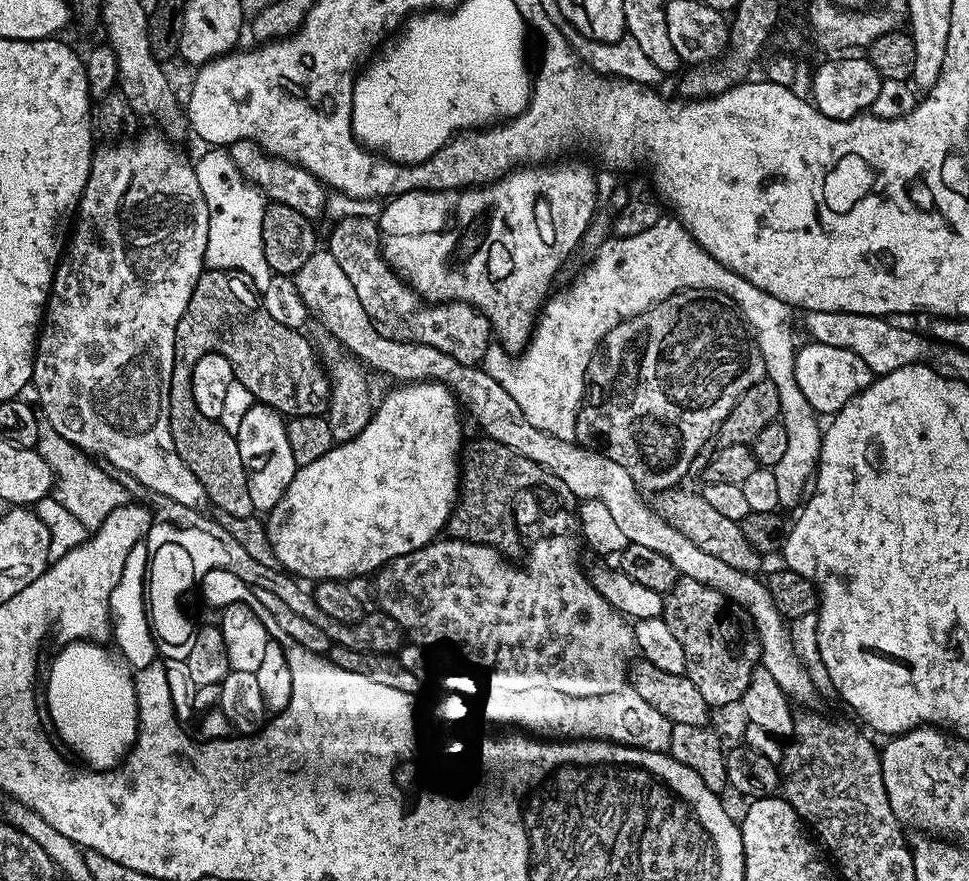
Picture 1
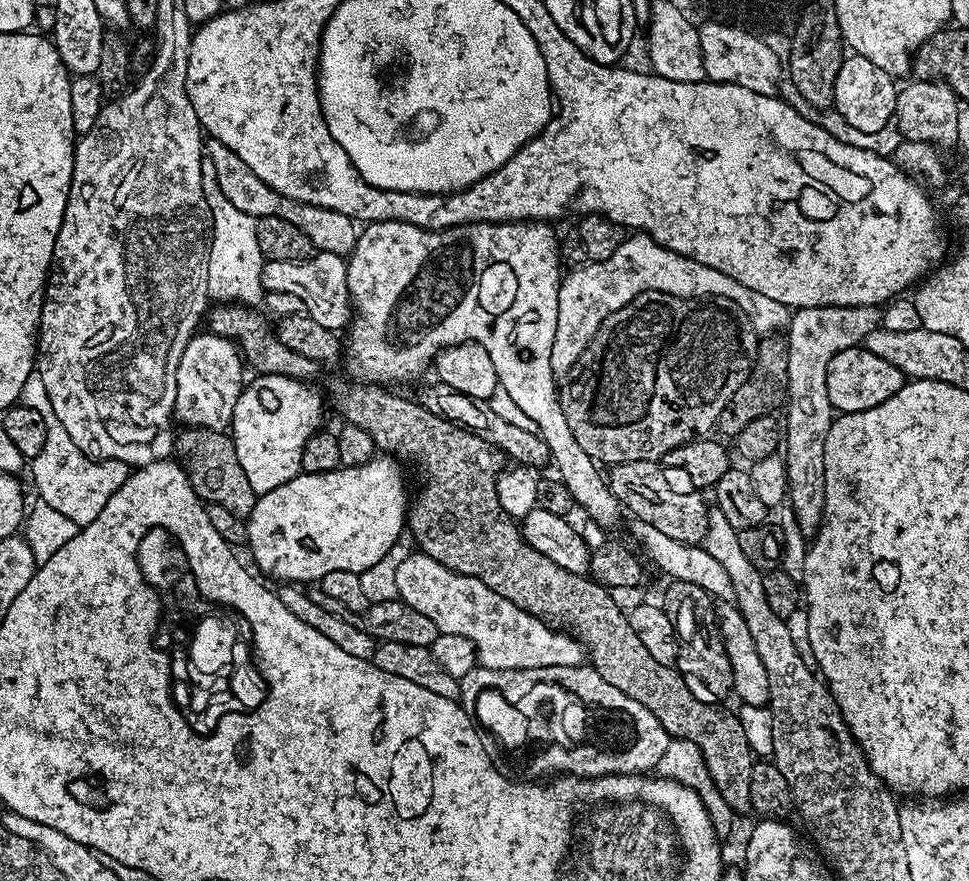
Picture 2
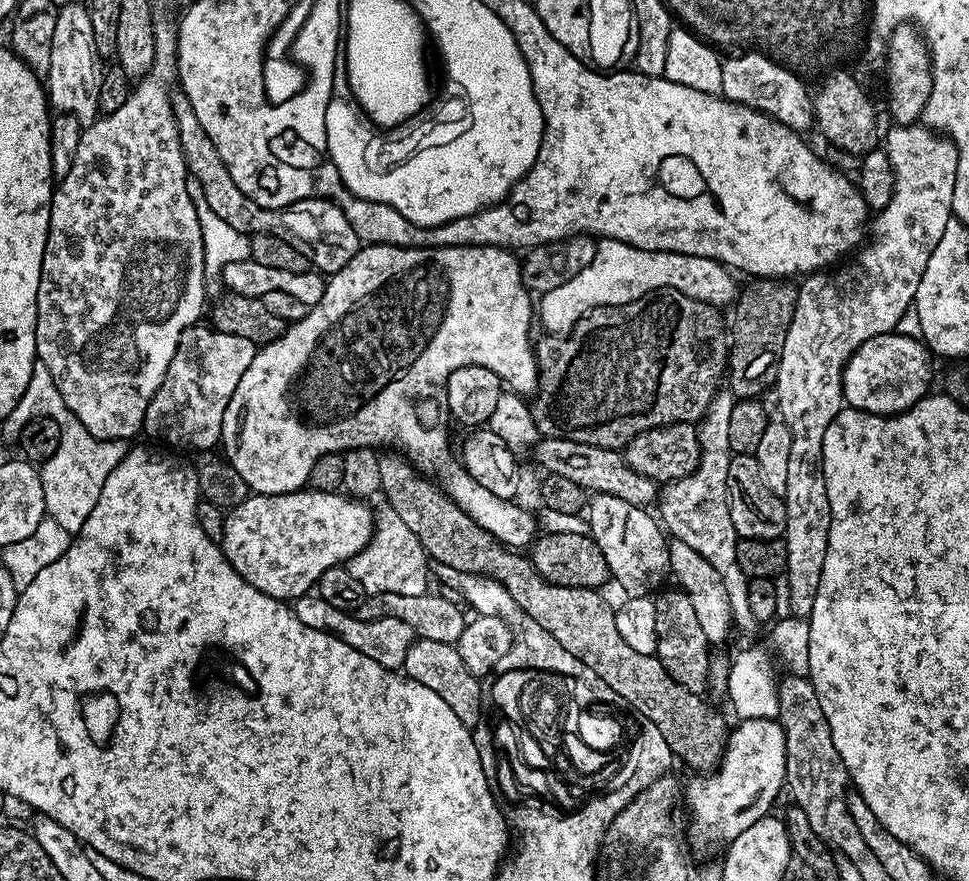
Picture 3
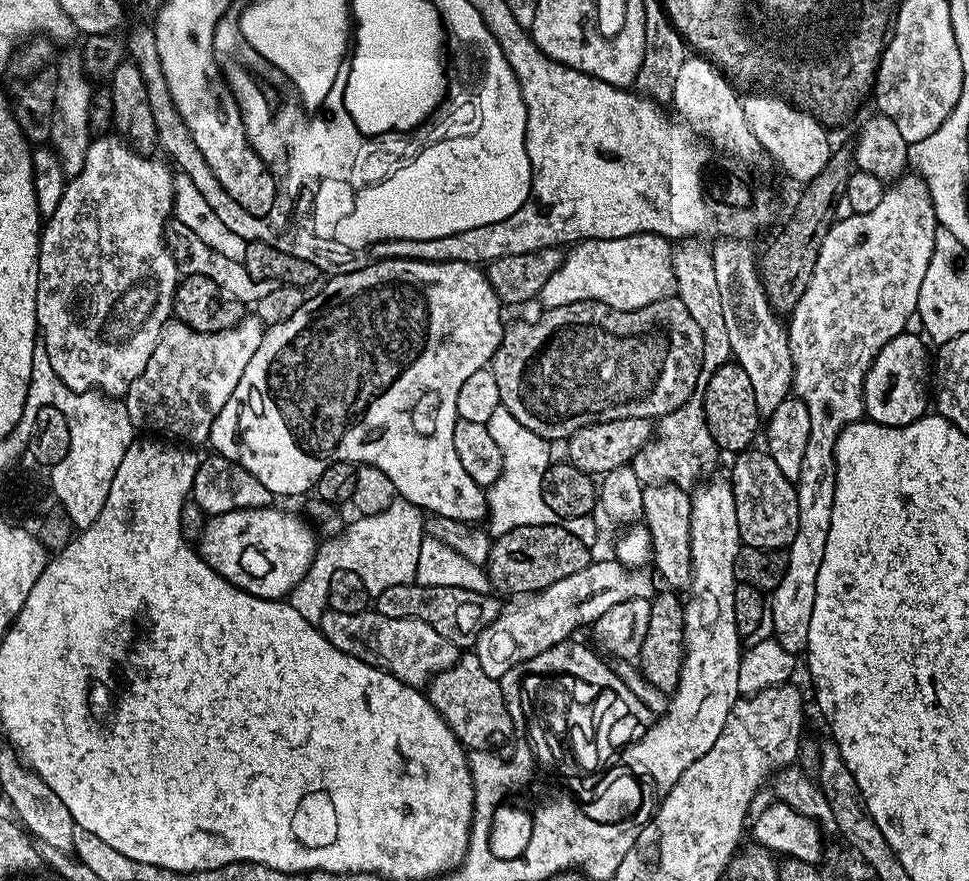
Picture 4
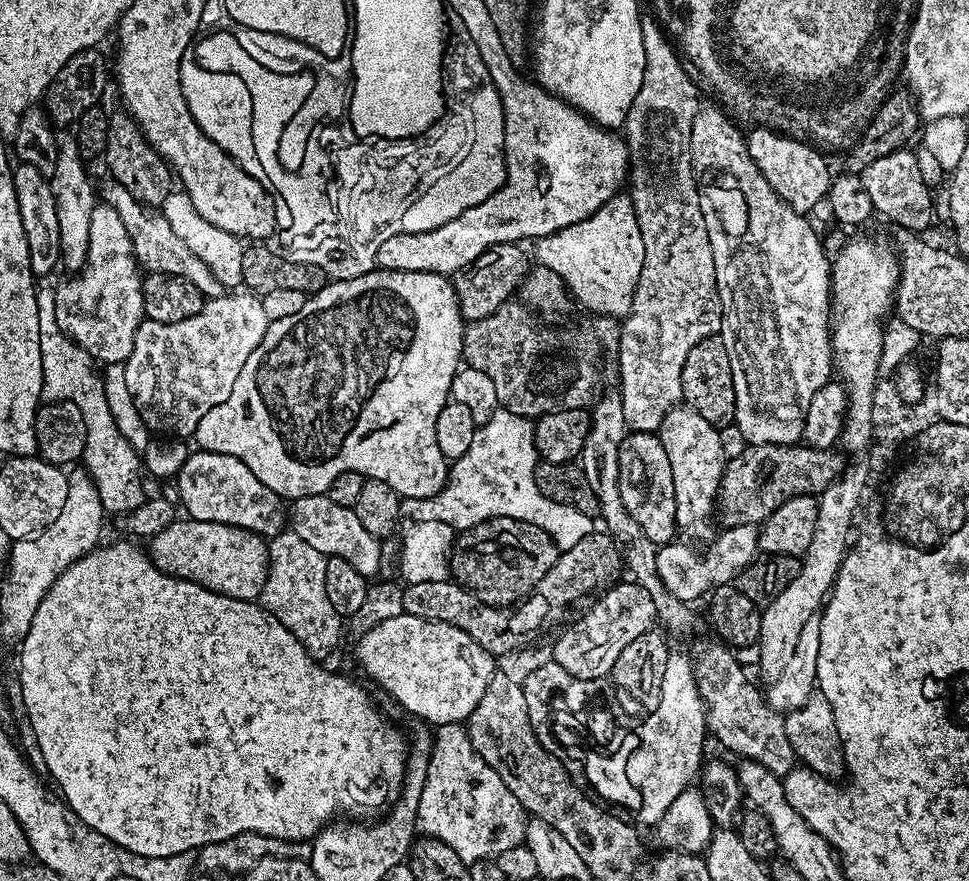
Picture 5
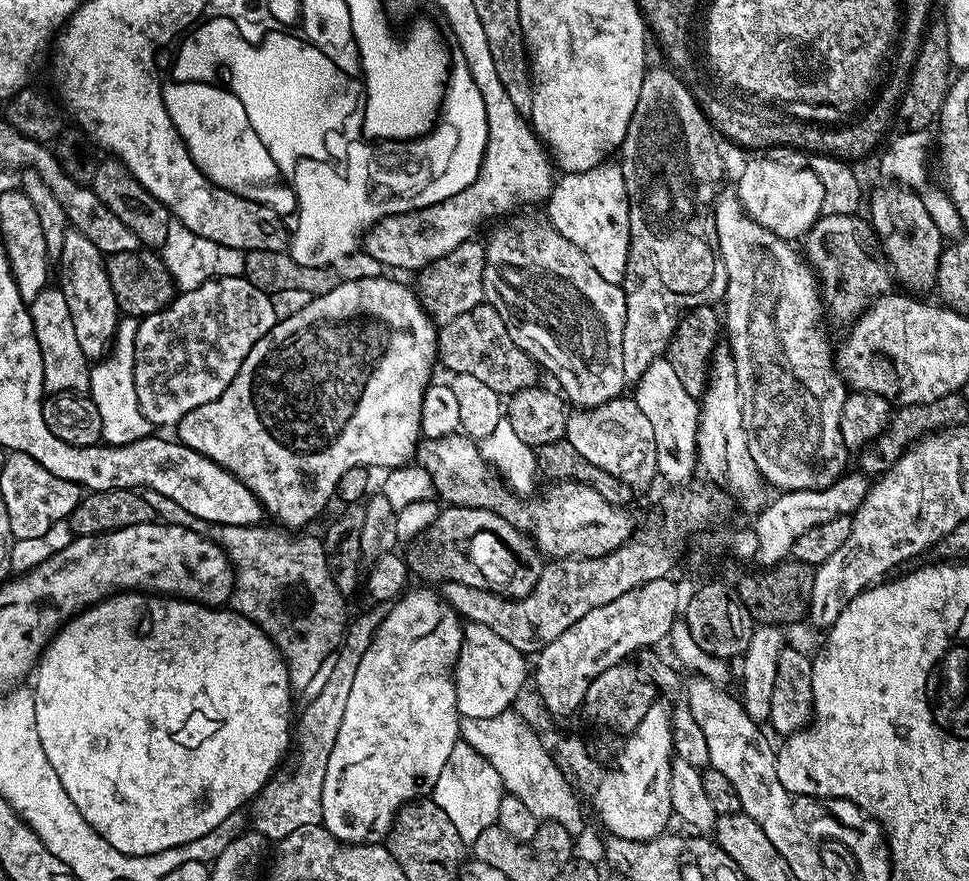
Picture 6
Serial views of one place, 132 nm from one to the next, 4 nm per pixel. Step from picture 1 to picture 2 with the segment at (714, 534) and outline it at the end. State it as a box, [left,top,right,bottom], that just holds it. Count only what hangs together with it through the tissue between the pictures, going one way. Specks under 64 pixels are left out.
[606,461,708,547]

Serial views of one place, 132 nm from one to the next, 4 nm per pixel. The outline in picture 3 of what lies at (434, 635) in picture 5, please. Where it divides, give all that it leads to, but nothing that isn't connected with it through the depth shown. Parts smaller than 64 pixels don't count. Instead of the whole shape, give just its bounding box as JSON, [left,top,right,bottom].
[294,594,414,669]

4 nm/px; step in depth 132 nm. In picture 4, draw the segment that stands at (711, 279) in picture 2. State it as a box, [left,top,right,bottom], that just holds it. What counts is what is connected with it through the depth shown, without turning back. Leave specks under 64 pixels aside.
[538,232,676,310]

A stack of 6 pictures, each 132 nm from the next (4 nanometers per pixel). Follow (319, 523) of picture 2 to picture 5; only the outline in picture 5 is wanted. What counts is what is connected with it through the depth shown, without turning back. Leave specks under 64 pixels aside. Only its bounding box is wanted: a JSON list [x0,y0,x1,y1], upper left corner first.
[146,518,268,602]

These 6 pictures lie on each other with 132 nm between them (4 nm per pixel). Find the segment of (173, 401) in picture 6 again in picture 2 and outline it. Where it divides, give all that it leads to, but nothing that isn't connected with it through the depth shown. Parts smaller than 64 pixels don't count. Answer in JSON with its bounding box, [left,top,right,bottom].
[175,330,246,431]

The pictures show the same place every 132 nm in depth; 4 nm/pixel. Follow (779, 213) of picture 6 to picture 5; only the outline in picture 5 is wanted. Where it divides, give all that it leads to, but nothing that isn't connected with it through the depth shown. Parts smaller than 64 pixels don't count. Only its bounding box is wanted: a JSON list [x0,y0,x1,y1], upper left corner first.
[746,128,834,213]

